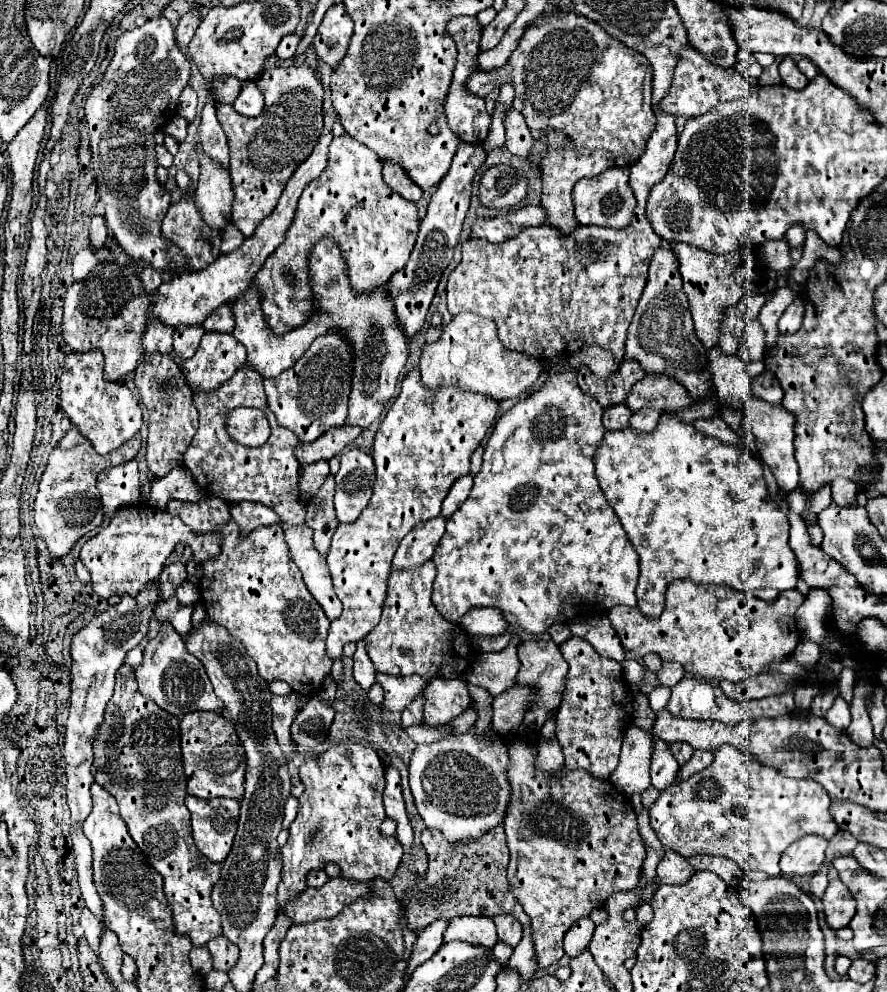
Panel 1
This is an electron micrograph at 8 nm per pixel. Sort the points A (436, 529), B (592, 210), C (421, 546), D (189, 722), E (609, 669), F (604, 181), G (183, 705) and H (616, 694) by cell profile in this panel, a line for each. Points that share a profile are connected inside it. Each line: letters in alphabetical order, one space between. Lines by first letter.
A C
B F
D
E H
G

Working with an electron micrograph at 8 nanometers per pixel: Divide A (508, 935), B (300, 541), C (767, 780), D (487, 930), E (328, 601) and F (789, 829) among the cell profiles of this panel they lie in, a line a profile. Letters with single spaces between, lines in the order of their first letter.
A
B E
C F
D

